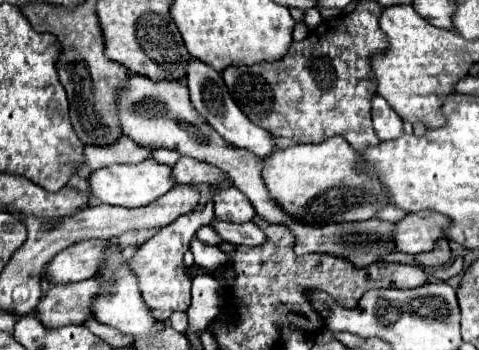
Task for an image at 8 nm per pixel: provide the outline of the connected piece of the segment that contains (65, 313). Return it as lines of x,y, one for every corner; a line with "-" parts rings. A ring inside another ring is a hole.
88,278
74,284
52,286
38,302
38,320
46,328
60,328
66,324
84,324
90,320
90,300
98,292
98,280

